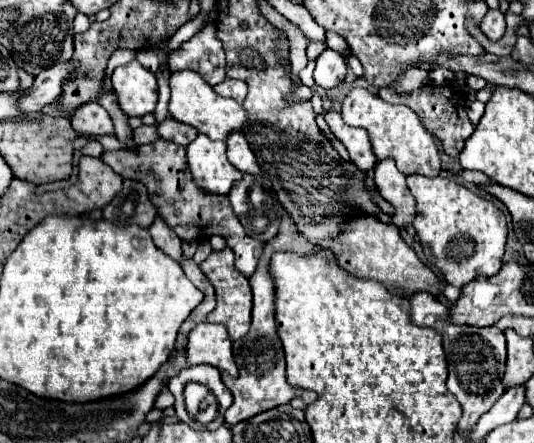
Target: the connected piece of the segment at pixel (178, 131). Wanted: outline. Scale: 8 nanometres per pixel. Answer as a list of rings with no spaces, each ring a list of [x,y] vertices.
[[[166,118],[162,124],[158,124],[158,134],[160,134],[160,138],[170,140],[170,142],[180,144],[180,146],[188,146],[198,136],[198,132],[192,126],[180,124],[180,122],[172,120],[172,118]]]

